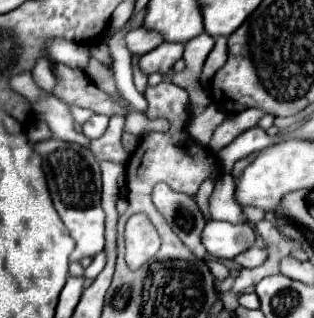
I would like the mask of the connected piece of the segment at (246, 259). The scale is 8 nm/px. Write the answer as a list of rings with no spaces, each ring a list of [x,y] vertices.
[[[250,247],[248,251],[244,251],[244,253],[240,253],[234,261],[240,265],[240,267],[258,267],[258,265],[262,265],[264,263],[264,259],[266,259],[266,251],[264,249],[258,249],[258,247]]]

